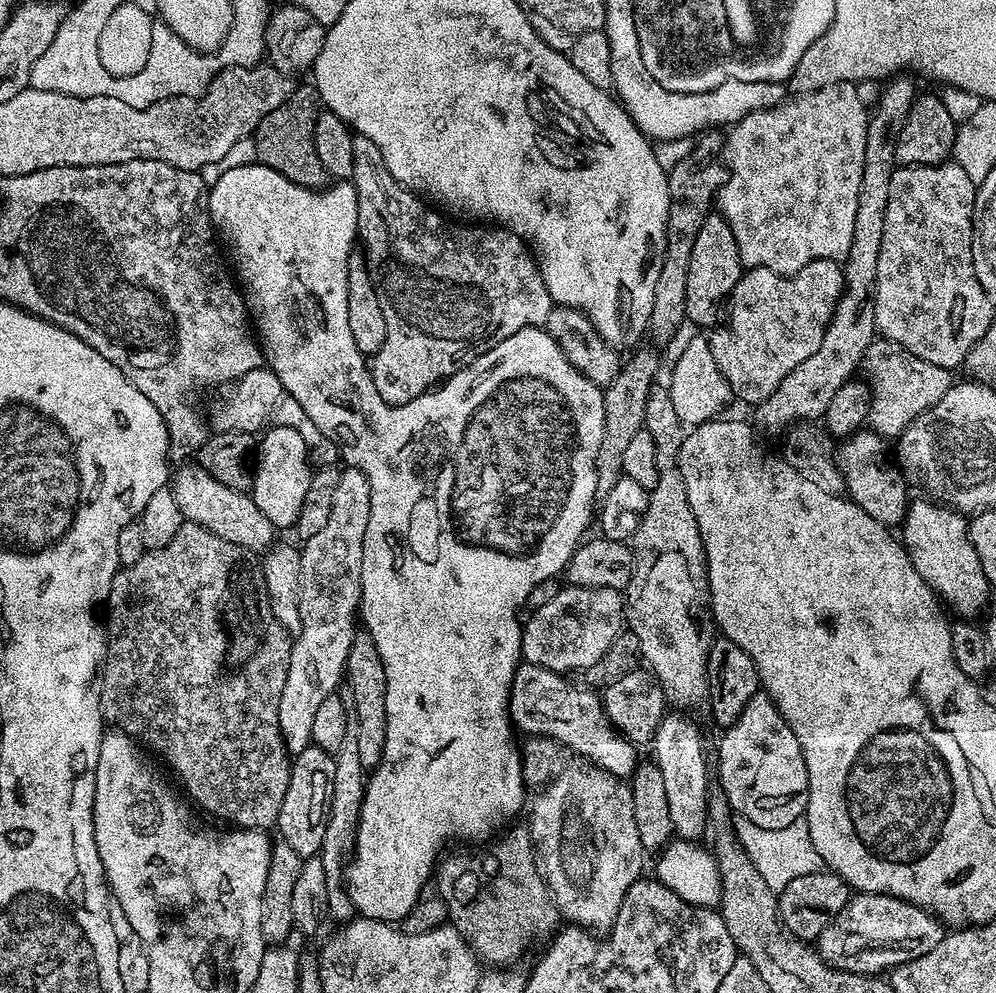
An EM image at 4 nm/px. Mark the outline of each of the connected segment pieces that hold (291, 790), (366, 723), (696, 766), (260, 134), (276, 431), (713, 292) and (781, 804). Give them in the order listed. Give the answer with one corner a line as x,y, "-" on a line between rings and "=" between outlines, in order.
315,746
303,748
295,753
292,760
290,786
286,786
286,798
282,798
282,810
276,819
276,828
282,843
305,858
315,857
323,849
335,769
333,753
=
367,630
357,631
352,639
346,665
346,686
354,694
354,714
358,714
358,758
362,758
365,770
371,770
378,766
382,750
386,746
386,666
382,666
378,646
374,646
374,638
=
672,710
664,715
650,748
656,751
654,762
662,770
666,798
670,805
670,822
673,833
681,840
699,841
700,835
709,831
708,826
708,756
700,741
700,732
691,715
=
311,83
293,87
290,98
278,106
278,110
270,110
262,122
258,122
254,133
256,141
256,158
270,170
278,170
290,182
303,188
323,189
330,177
326,166
318,158
318,150
314,150
314,122
318,122
318,114
322,111
320,95
=
276,424
259,437
258,452
250,489
252,501
258,510
262,510
262,514
266,514
266,518
270,518
276,529
291,529
296,523
298,512
302,510
302,502
306,502
306,490
310,490
314,471
310,463
310,449
298,430
=
709,214
694,238
694,251
690,253
690,270
686,273
686,310
687,323
697,324
697,329
712,330
721,323
720,303
732,295
734,286
744,275
746,269
740,262
738,242
734,242
734,230
719,214
=
767,694
750,698
739,718
723,729
722,735
718,786
726,794
733,813
745,816
762,830
782,830
801,819
808,807
804,751
776,703

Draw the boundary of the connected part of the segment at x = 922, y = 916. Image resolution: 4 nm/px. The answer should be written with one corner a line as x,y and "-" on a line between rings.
862,892
853,895
847,906
821,930
818,951
829,968
871,976
887,973
914,958
922,958
922,954
934,950
934,946
938,946
938,942
942,942
945,935
945,925
941,924
935,916
929,914
925,908
919,908
910,902
887,896
881,892

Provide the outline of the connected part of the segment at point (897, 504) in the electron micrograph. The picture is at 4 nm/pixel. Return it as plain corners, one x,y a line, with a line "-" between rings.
871,430
854,432
837,447
836,461
844,476
847,499
866,510
866,514
870,514
874,522
889,526
903,525
910,503
910,485
894,463
887,439

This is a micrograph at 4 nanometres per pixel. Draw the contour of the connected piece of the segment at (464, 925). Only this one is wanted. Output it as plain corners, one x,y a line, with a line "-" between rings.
524,826
511,828
492,842
497,844
489,843
487,846
477,847
480,848
477,852
456,852
448,857
445,855
434,869
434,885
437,888
435,891
448,907
447,919
451,927
464,935
464,939
472,945
473,952
488,966
511,965
515,961
512,959
527,944
532,944
535,940
547,941
562,924
560,909
556,907
552,892
548,889
548,882
536,859
532,833

